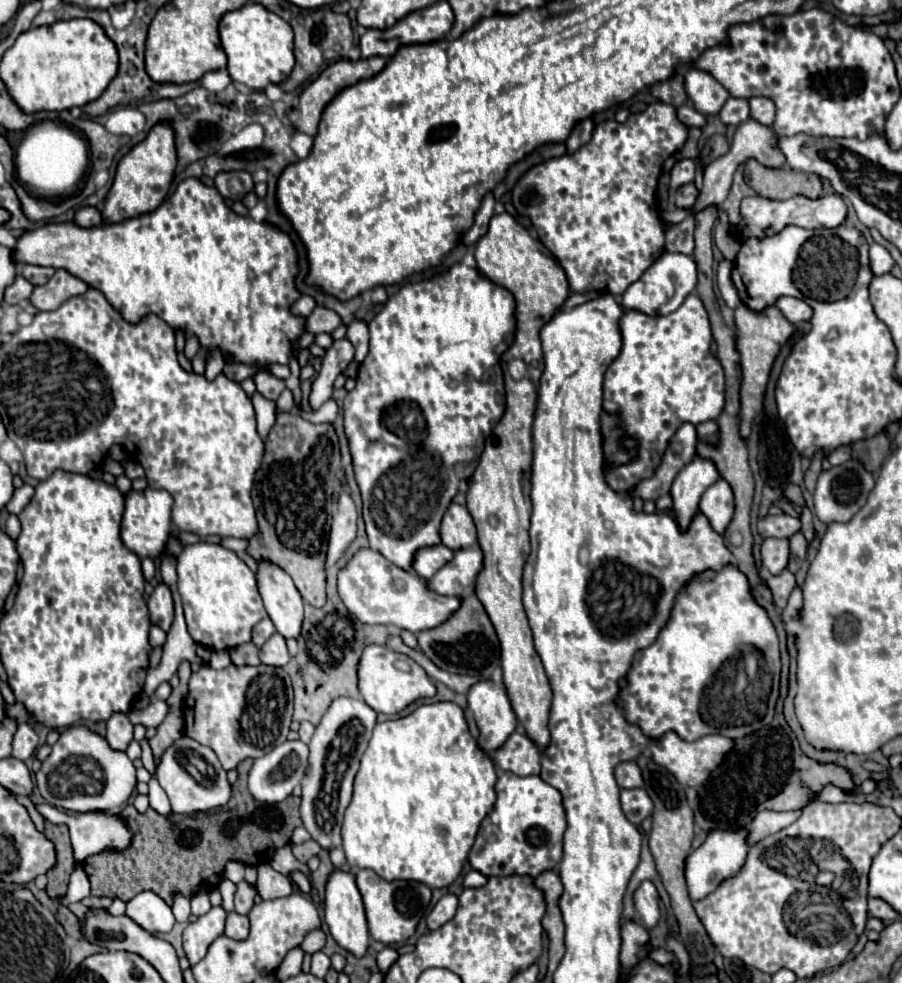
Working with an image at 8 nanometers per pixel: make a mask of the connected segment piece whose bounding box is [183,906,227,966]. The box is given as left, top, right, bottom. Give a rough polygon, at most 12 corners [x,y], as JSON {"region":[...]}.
{"region":[[227,912],[199,916],[183,932],[183,950],[197,964],[217,936]]}

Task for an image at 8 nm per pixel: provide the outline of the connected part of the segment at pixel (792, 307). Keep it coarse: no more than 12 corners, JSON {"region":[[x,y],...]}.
{"region":[[781,296],[775,306],[791,322],[811,320],[813,310],[799,298]]}

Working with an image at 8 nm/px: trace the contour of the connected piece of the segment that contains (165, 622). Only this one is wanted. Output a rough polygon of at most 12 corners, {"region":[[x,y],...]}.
{"region":[[161,582],[149,596],[149,616],[169,632],[173,624],[171,588]]}

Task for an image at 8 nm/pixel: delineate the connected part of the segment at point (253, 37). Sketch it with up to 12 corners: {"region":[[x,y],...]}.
{"region":[[261,4],[227,12],[233,82],[263,90],[293,70],[293,30]]}

